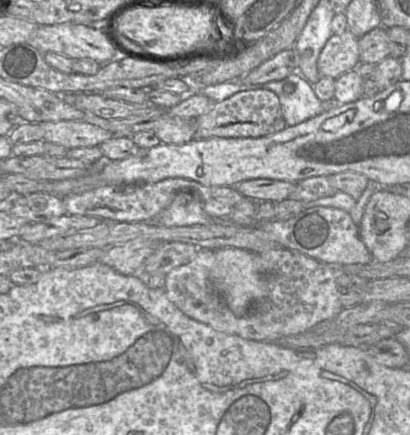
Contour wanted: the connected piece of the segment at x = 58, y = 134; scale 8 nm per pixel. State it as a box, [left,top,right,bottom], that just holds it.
[39,120,111,148]

